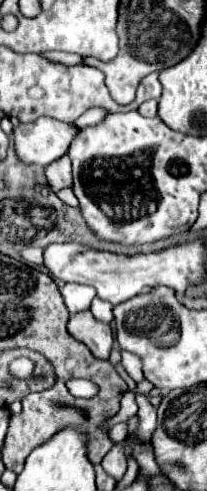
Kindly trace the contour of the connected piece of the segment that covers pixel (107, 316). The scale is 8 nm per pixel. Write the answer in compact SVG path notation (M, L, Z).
M95 297L93 303L91 303L91 313L93 313L97 319L105 321L105 323L109 323L109 321L113 319L111 309L113 309L113 305L111 305L111 303L105 303L105 301L99 299L99 297Z

